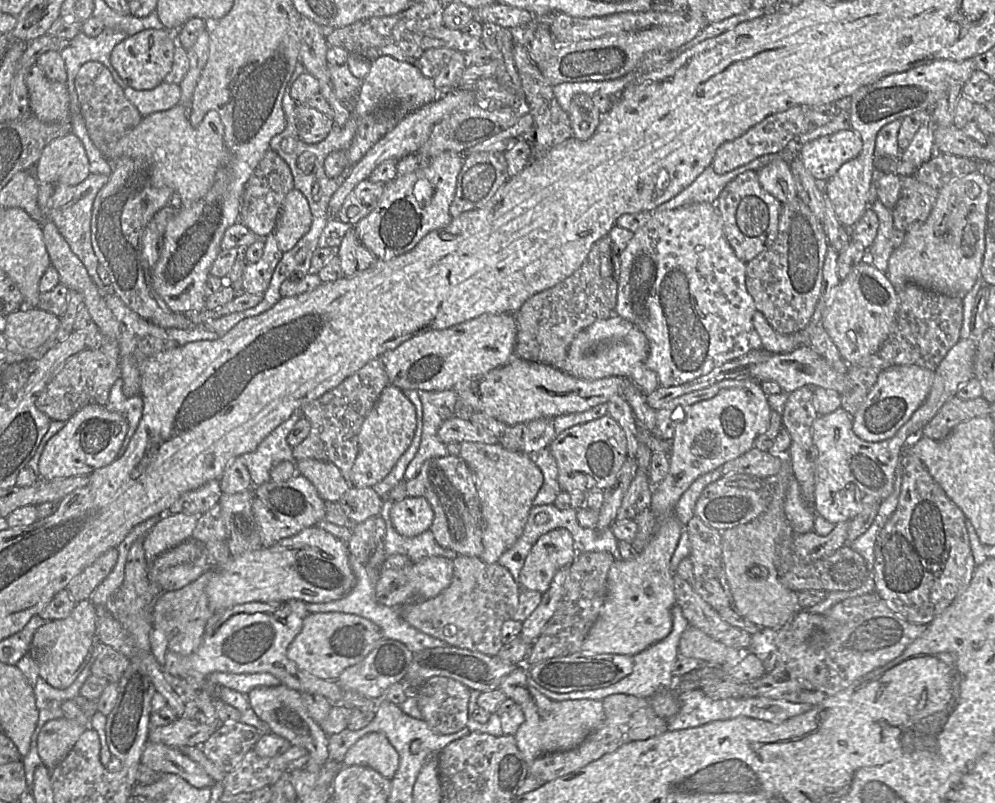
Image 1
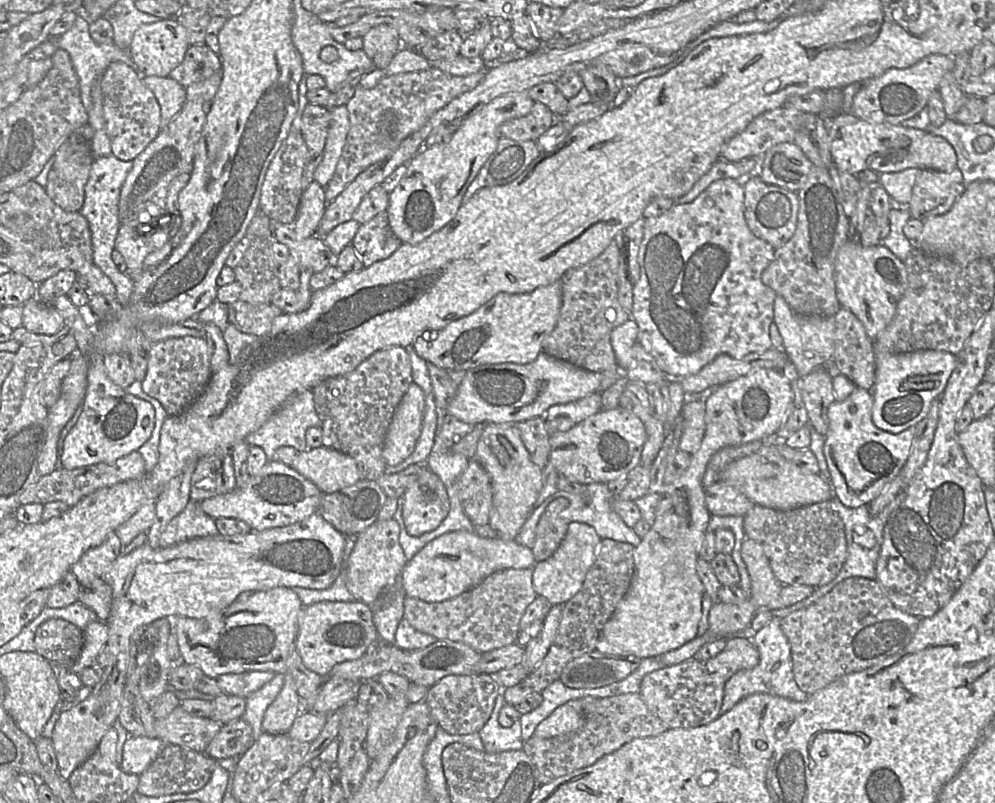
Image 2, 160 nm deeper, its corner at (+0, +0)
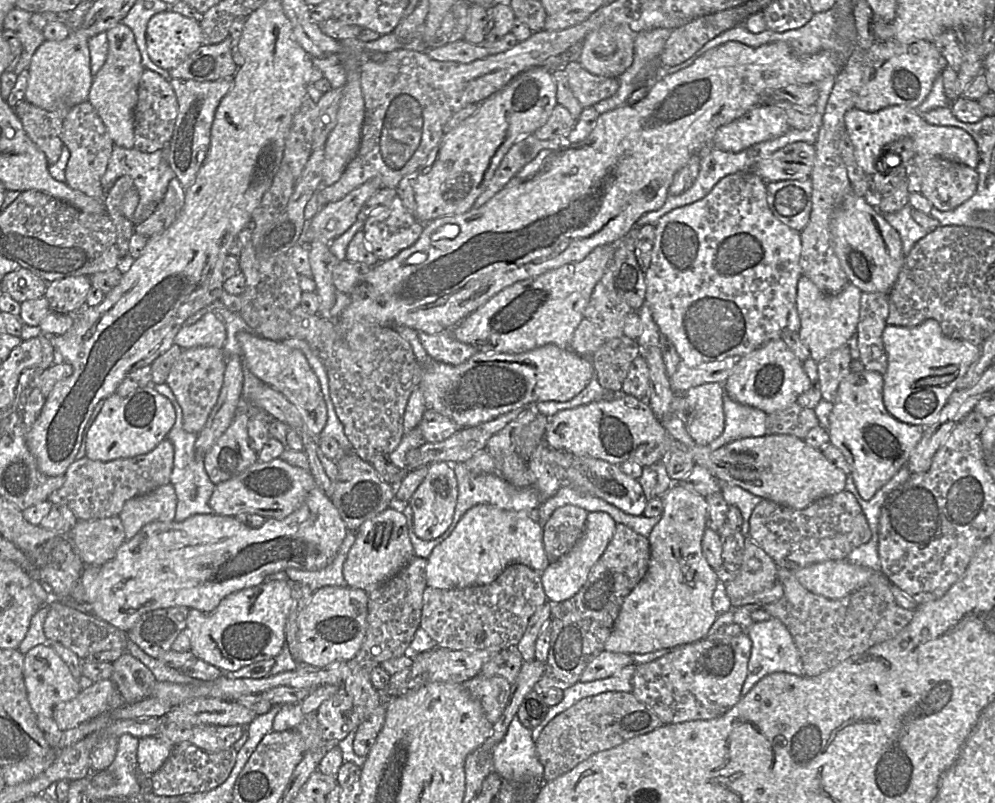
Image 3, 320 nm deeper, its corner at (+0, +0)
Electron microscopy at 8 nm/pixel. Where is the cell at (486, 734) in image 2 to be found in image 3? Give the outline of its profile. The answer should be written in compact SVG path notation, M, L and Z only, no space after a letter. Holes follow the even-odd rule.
M518 717L511 721L504 738L492 749L492 770L502 777L502 780L532 780L543 781L544 767L538 759L532 730L521 724Z

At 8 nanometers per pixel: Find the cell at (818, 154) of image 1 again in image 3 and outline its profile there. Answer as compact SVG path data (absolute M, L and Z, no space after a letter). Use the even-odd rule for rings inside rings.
M888 106L877 112L865 112L853 107L845 113L844 125L854 148L855 159L869 177L877 171L876 162L882 149L904 137L912 139L916 154L940 156L971 168L975 168L979 161L976 142L965 130L954 126L928 124L916 109L905 106Z

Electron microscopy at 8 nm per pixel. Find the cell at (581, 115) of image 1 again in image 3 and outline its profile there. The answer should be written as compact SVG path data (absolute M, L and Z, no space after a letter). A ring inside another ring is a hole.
M602 25L582 41L578 61L596 76L617 78L634 61L635 39L627 26Z

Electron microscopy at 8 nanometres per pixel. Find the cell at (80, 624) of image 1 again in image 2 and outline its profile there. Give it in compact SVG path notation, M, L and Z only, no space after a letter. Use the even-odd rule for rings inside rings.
M100 620L92 621L83 629L83 635L84 643L81 653L74 664L69 667L70 671L75 674L92 666L96 656L107 645L109 636L107 624Z

